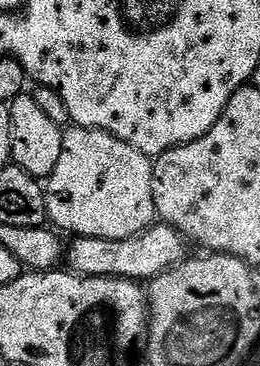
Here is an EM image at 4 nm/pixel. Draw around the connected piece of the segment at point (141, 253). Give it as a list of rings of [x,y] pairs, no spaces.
[[[156,222],[150,228],[129,238],[89,238],[76,236],[65,248],[65,264],[77,276],[93,278],[121,278],[136,282],[150,282],[170,268],[188,259],[189,242],[168,224]]]

